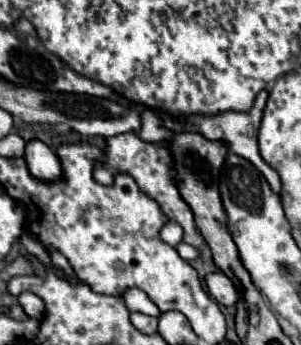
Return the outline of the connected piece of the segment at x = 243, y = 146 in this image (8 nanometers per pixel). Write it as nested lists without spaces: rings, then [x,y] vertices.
[[[259,92],[257,98],[255,98],[255,104],[249,112],[221,112],[217,116],[191,116],[191,118],[177,118],[169,112],[159,112],[161,118],[165,120],[165,126],[179,132],[179,130],[195,130],[199,134],[203,134],[207,140],[215,140],[215,142],[223,142],[227,146],[229,152],[233,154],[239,154],[247,160],[251,160],[255,164],[255,168],[259,168],[259,172],[263,172],[263,176],[267,178],[267,182],[271,184],[273,192],[281,192],[281,180],[279,180],[279,174],[261,158],[259,154],[259,148],[257,148],[257,132],[259,132],[259,124],[261,124],[261,114],[263,114],[263,108],[265,108],[265,102],[267,102],[267,92]]]

